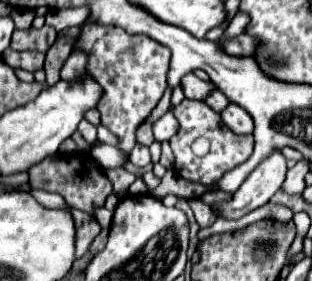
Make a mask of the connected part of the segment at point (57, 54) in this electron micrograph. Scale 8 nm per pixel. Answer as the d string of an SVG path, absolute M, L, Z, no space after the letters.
M58 36L58 40L52 44L52 48L46 52L46 64L44 64L44 72L46 72L46 86L54 86L60 80L60 68L64 66L68 54L72 52L72 44L74 38L66 42L66 36Z

